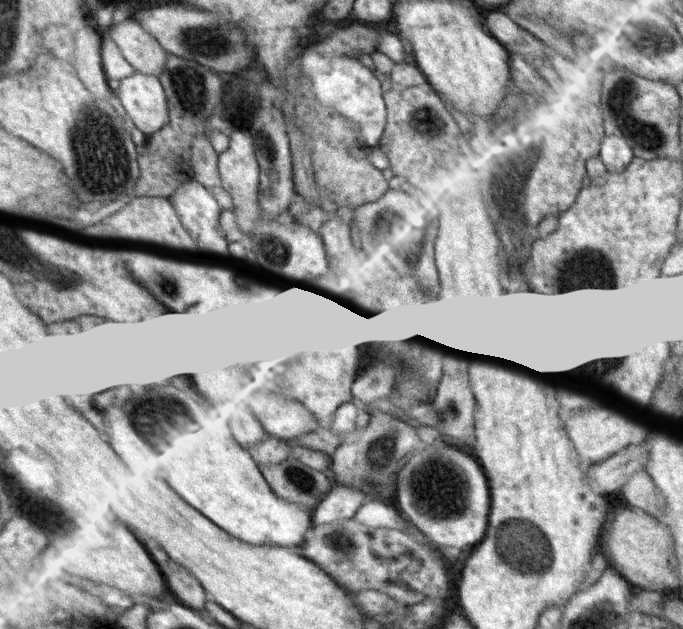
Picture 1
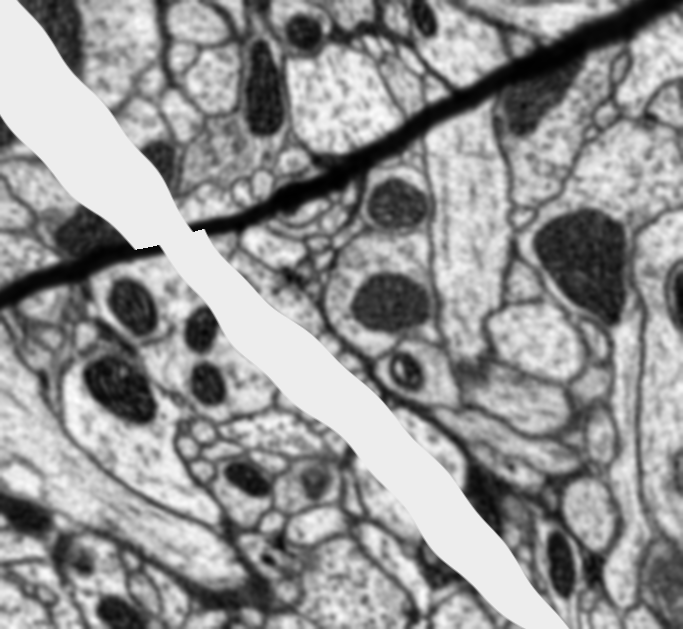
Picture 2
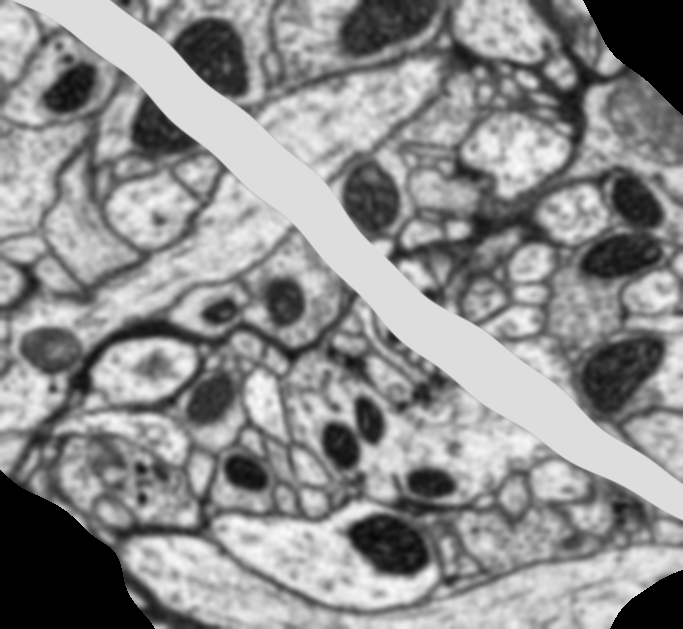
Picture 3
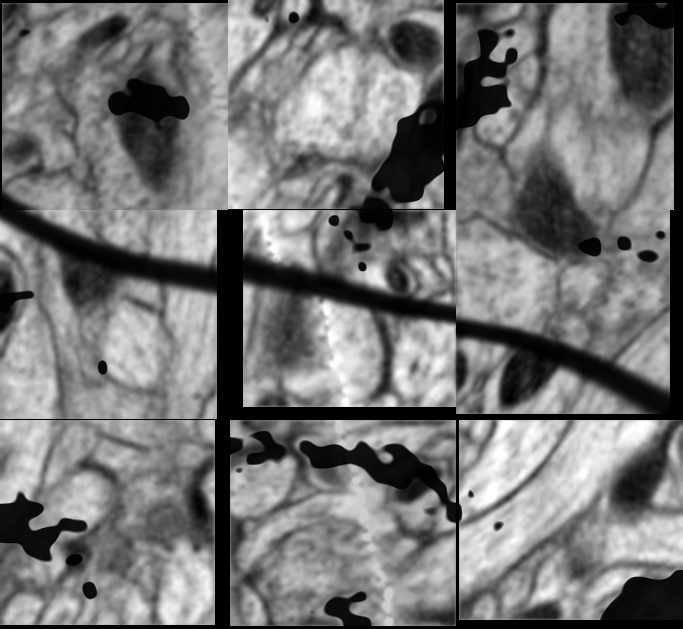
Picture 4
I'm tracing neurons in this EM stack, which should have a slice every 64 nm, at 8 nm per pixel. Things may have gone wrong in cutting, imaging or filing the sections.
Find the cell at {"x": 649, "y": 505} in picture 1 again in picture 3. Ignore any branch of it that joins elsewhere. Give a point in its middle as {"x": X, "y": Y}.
{"x": 20, "y": 250}

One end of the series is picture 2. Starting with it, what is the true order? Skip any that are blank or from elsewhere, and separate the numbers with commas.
2, 4, 3, 1

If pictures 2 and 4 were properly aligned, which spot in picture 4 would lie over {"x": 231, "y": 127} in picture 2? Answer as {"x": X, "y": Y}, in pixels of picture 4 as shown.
{"x": 474, "y": 158}

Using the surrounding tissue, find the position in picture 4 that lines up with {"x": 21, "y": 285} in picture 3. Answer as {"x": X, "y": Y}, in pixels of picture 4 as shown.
{"x": 93, "y": 485}

